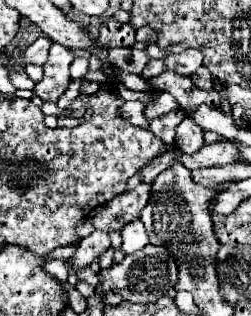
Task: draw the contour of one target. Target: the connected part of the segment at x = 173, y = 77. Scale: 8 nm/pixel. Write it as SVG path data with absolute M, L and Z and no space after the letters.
M162 72L160 76L156 76L156 78L148 80L148 82L150 82L152 86L160 88L160 90L170 92L170 94L178 100L182 112L184 112L188 118L190 118L192 112L198 110L198 106L202 106L202 104L206 104L206 106L210 106L210 108L218 108L220 96L214 96L212 92L202 92L200 88L194 86L194 82L192 82L190 78L178 76L176 72Z

